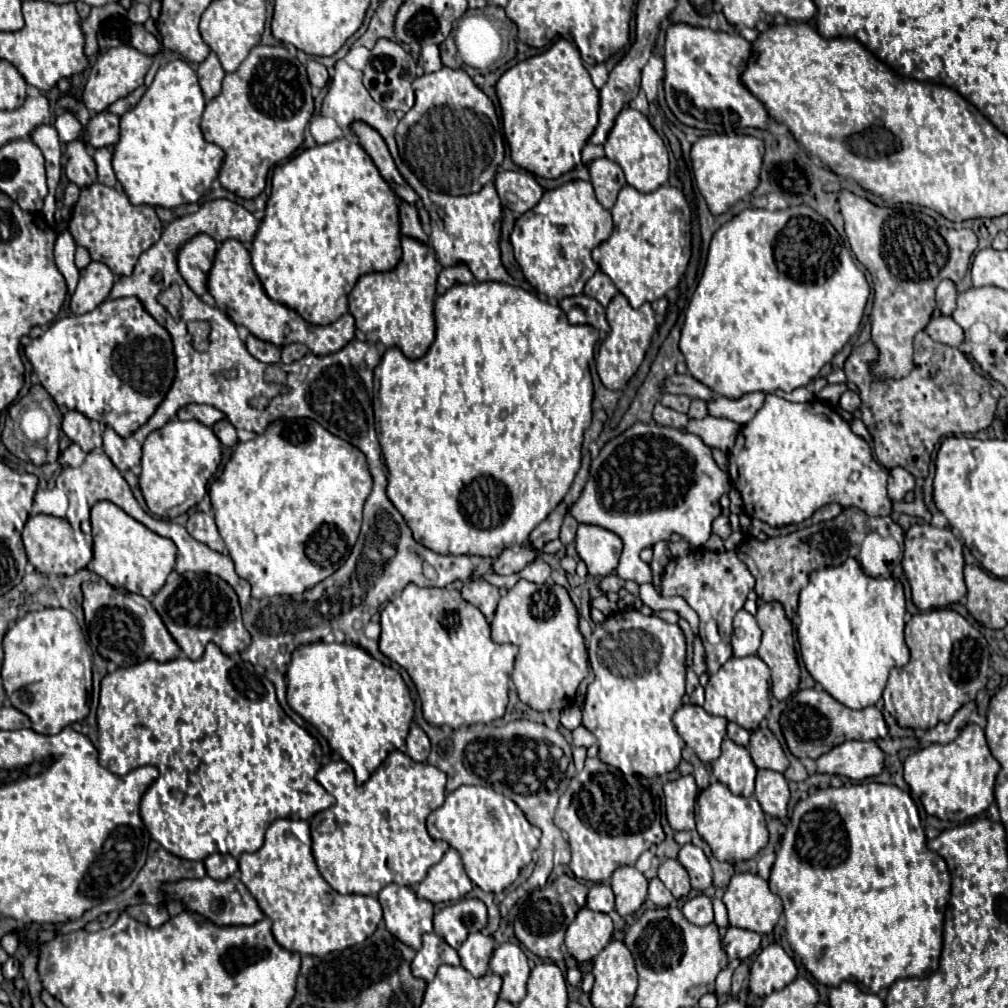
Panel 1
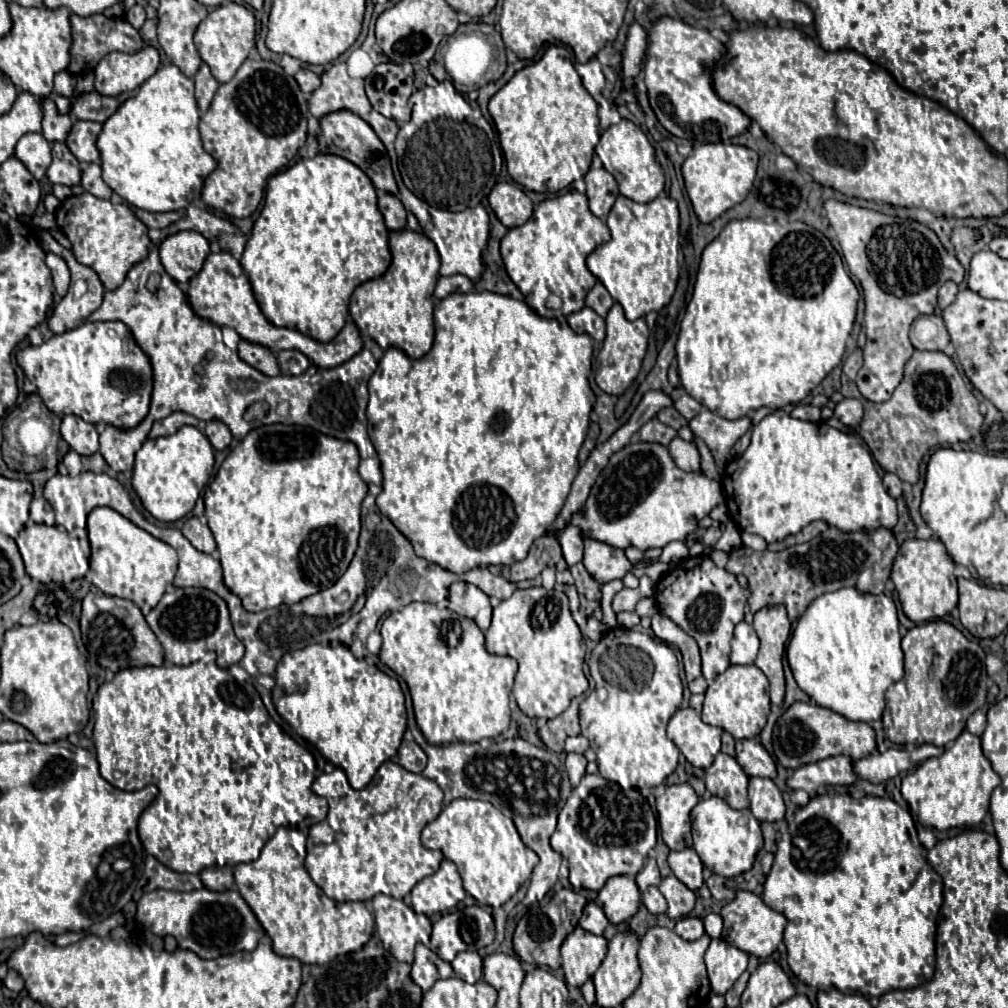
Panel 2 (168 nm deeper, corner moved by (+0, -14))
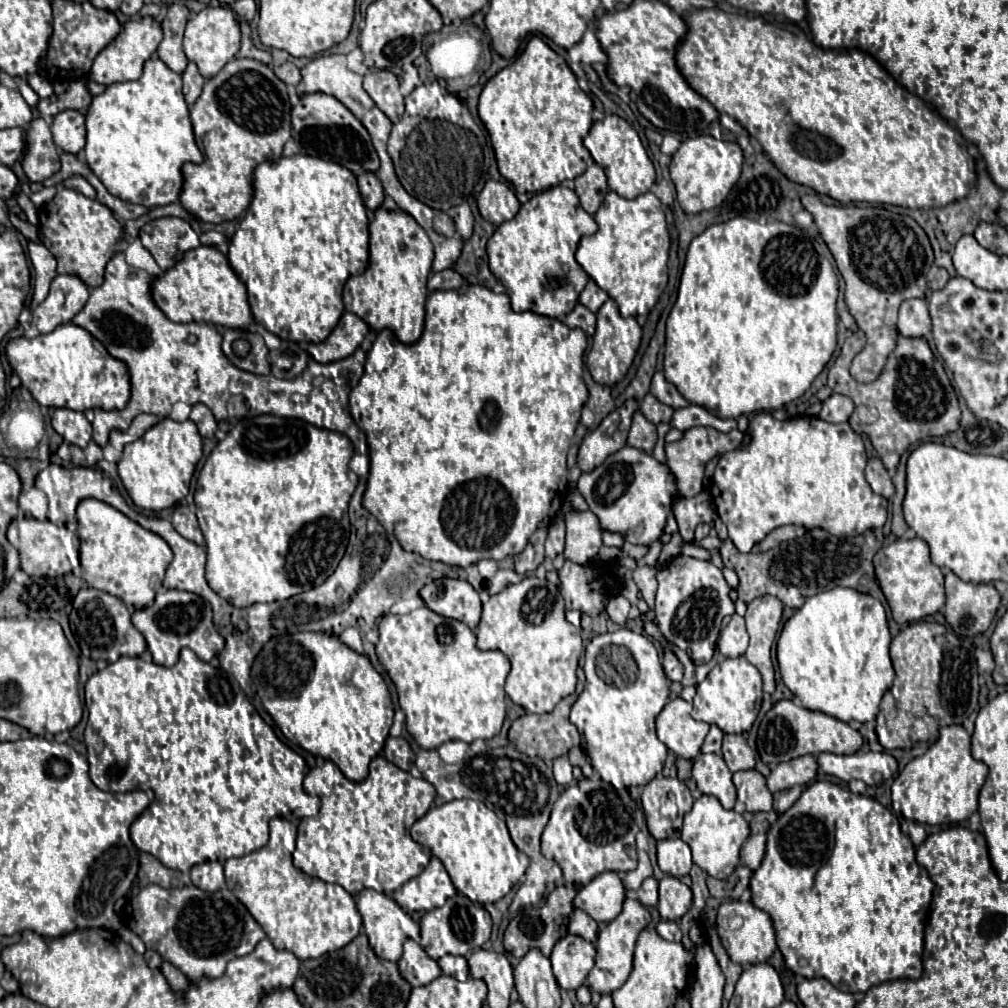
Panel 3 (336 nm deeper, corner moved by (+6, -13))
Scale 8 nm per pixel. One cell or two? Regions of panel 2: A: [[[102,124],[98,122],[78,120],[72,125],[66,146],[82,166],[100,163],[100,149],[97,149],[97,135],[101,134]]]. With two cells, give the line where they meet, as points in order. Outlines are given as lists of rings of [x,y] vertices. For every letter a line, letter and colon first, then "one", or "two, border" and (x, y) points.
A: one

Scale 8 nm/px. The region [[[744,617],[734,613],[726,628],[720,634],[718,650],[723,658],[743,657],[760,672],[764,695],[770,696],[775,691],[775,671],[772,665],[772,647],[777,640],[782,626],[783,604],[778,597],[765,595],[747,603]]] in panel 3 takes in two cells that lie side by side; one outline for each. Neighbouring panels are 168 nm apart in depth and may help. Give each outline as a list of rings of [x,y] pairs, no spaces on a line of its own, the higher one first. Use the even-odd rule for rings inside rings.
[[[765,595],[747,603],[744,615],[749,645],[744,656],[760,672],[764,695],[775,691],[772,647],[782,626],[783,604],[778,597]]]
[[[734,613],[726,628],[720,634],[718,650],[723,658],[744,656],[749,645],[745,618]]]

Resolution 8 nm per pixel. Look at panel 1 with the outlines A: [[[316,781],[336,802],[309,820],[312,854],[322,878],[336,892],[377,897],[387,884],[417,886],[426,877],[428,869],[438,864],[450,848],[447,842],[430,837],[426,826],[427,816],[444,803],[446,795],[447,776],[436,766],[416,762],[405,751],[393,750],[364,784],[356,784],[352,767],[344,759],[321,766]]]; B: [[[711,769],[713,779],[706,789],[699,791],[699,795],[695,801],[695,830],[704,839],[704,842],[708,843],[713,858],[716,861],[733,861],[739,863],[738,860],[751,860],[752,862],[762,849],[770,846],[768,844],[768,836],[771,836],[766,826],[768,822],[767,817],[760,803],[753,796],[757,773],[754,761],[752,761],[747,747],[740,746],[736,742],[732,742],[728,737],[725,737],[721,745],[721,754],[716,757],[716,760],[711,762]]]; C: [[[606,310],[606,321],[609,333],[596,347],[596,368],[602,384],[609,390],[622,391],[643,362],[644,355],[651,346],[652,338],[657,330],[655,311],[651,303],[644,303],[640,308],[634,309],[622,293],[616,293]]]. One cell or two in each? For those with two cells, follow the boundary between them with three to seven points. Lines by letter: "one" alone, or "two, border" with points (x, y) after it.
A: one
B: two, border (712, 779), (720, 781), (733, 793), (745, 796), (752, 795)
C: one

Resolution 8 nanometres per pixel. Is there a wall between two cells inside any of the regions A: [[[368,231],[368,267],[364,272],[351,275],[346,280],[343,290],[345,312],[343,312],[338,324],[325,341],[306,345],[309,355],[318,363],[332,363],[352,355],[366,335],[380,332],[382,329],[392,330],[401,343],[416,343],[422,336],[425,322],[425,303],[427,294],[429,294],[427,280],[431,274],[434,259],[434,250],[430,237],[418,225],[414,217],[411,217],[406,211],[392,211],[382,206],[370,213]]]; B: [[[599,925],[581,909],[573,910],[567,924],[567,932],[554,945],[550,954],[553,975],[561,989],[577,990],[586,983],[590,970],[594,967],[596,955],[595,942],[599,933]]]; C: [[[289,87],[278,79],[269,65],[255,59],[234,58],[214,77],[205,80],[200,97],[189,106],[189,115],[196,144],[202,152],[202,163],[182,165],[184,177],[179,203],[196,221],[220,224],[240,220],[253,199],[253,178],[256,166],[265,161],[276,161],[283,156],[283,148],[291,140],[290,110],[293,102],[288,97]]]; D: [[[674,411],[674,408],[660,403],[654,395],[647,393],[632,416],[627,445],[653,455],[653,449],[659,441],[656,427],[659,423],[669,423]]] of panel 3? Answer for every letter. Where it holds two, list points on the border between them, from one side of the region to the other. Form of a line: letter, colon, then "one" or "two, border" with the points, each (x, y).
A: two, border (345, 310), (347, 309), (357, 314), (372, 332)
B: two, border (566, 933), (576, 934), (594, 944)
C: one
D: two, border (637, 409), (647, 418), (657, 425)

